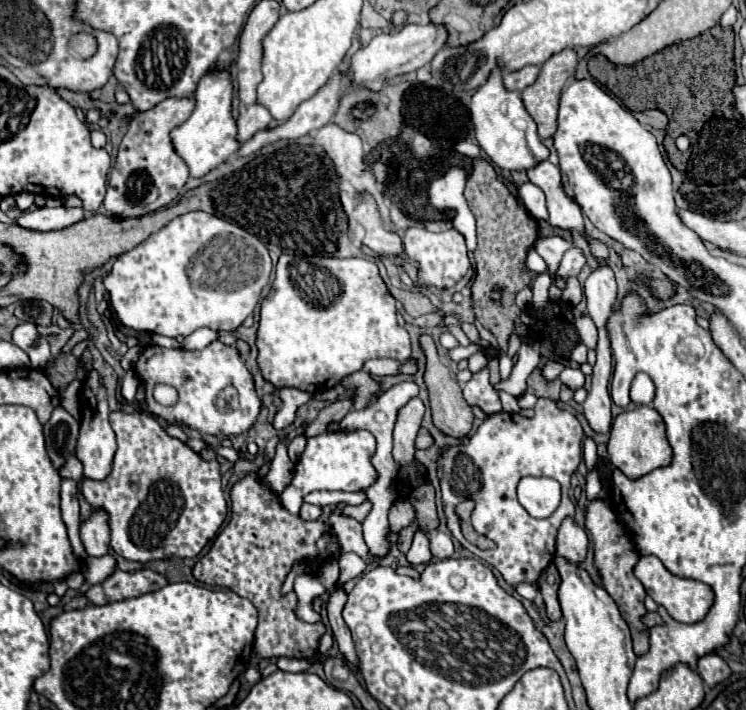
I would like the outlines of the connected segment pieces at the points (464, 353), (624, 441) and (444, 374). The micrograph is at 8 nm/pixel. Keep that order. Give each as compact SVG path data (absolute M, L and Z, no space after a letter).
M471 344L471 346L467 346L467 348L463 348L463 346L457 346L457 348L449 350L449 358L451 358L453 362L461 362L461 360L469 358L471 354L475 354L477 350L481 350L481 348L479 348L479 346L475 346L475 344Z
M635 406L621 412L611 426L611 436L607 442L609 462L619 468L627 478L637 480L653 472L655 468L663 468L671 464L673 452L665 436L665 424L661 416L651 406Z
M421 336L421 346L427 354L427 370L425 370L425 384L429 390L429 402L431 402L431 412L433 412L433 422L435 426L443 432L449 434L453 438L465 438L471 432L473 426L473 412L471 406L465 402L463 394L461 394L461 386L457 384L455 378L451 378L451 372L447 370L447 366L439 360L435 344L429 336Z

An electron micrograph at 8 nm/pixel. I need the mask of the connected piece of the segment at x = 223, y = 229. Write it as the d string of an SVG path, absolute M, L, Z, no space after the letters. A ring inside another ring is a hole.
M189 212L121 254L103 278L103 286L121 326L177 338L203 326L215 332L239 328L253 314L269 274L269 250L253 234L213 214ZM211 280L219 280L219 286L209 286Z

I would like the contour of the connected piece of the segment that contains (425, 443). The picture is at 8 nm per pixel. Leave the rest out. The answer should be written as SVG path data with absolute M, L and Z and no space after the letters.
M419 428L419 432L417 432L417 438L415 438L415 448L417 450L427 450L429 446L433 446L433 436L429 434L429 430L427 428Z

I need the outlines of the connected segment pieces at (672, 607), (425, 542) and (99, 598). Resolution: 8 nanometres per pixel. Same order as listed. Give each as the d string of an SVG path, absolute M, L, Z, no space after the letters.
M645 556L645 558L639 558L637 566L635 566L635 576L641 580L641 584L645 586L645 592L659 604L663 606L671 618L675 618L677 622L683 622L683 624L695 624L695 622L701 622L709 608L713 606L713 600L715 600L715 594L713 590L699 582L699 580L687 580L687 578L677 578L673 574L669 574L665 570L665 566L661 566L659 558L653 558L653 556Z
M417 528L413 544L411 544L409 552L407 552L407 560L415 566L415 564L427 564L427 562L431 562L431 558L433 558L433 554L429 550L429 538L427 538L427 534L423 530Z
M115 570L103 582L91 586L87 590L87 598L95 606L105 606L117 600L127 600L135 596L143 596L147 592L155 592L165 586L165 578L153 570L139 570L139 572L123 572Z

